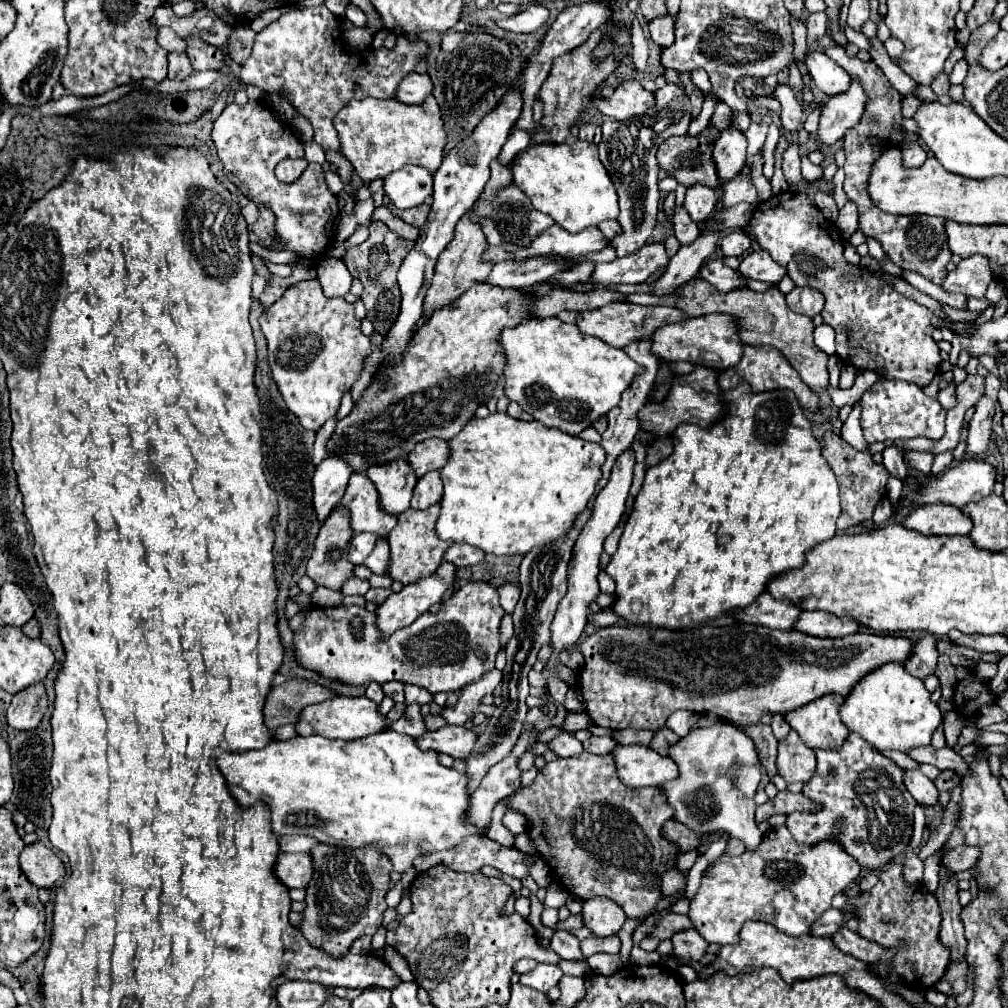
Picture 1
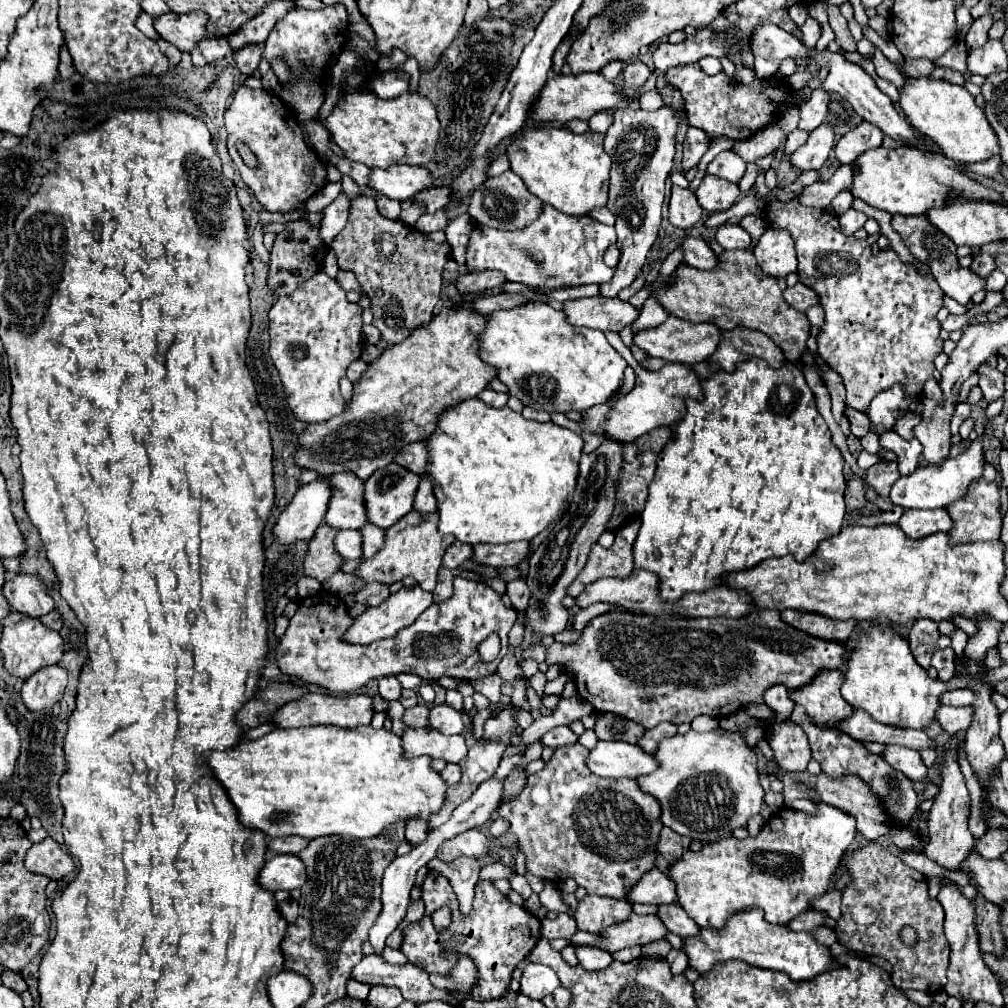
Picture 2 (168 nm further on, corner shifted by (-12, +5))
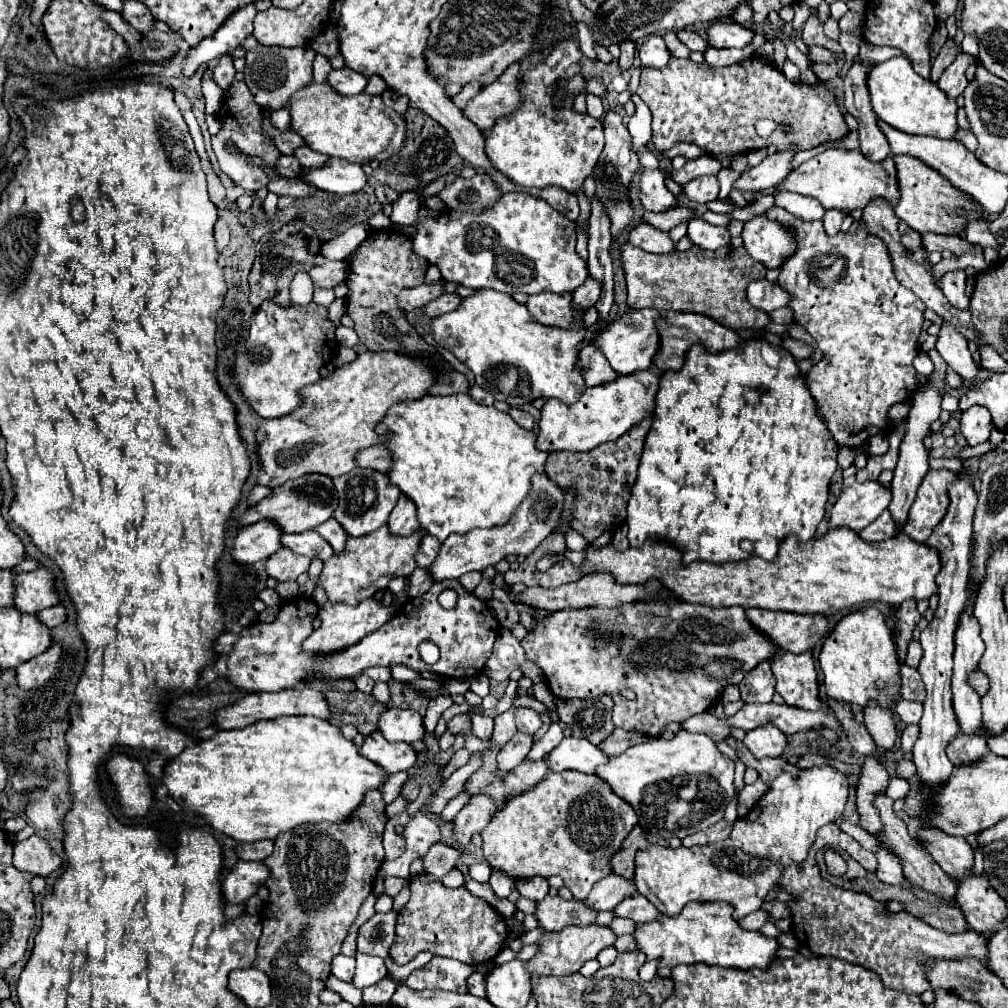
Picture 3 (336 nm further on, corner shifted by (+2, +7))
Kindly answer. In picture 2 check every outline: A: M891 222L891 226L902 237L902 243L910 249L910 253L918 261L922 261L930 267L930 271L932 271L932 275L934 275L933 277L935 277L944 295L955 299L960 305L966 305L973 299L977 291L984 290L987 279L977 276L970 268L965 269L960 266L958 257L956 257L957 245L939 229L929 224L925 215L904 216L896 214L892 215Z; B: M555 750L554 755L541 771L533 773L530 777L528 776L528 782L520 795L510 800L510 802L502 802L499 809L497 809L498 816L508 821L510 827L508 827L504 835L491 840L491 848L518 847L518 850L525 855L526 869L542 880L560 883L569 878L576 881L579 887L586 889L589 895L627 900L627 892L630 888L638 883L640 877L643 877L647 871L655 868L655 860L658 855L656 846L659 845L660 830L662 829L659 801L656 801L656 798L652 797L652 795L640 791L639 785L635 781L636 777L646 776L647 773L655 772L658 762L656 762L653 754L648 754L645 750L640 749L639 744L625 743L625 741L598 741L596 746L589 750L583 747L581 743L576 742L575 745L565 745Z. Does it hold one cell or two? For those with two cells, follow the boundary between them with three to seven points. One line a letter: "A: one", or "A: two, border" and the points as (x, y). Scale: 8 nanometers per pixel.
A: one
B: two, border (589, 750), (584, 758), (585, 764), (597, 775), (612, 778), (627, 777), (634, 780)

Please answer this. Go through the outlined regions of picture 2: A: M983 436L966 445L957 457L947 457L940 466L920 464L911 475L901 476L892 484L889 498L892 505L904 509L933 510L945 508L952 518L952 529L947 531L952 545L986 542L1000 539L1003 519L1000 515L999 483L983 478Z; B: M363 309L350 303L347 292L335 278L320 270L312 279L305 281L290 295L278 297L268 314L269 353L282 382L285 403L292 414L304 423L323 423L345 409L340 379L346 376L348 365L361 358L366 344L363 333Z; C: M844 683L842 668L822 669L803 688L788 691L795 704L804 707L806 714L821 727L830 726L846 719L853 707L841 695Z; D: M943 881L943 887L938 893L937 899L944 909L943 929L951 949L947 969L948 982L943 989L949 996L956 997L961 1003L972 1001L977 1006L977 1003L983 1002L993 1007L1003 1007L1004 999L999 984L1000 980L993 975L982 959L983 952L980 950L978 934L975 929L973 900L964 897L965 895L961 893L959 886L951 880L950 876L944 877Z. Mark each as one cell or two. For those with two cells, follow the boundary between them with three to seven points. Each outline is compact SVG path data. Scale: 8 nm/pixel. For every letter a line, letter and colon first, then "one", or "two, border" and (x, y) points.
A: two, border (982, 478), (977, 478), (966, 489), (966, 493), (961, 499), (954, 500), (946, 508)
B: one
C: one
D: one

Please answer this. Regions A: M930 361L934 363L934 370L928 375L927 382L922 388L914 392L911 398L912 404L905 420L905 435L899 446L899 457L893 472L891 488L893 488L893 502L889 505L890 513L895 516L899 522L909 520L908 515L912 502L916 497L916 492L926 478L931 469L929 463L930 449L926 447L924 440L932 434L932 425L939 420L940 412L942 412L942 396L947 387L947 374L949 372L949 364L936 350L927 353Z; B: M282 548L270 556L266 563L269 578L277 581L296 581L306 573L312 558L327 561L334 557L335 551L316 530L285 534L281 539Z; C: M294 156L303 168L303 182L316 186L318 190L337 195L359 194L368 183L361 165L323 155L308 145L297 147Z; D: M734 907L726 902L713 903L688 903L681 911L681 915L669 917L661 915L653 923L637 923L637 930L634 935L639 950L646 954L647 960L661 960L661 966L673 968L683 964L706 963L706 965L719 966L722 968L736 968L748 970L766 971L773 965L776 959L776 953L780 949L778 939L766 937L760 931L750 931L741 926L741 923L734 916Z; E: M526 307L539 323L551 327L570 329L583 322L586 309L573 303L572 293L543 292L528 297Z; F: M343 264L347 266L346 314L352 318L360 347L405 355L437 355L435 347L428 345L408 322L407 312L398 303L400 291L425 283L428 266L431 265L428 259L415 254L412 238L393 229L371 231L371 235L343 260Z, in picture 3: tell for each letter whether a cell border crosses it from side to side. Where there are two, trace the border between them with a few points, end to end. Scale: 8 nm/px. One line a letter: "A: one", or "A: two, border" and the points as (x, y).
A: one
B: two, border (282, 546), (291, 548), (311, 558)
C: two, border (330, 157), (322, 166), (303, 168)
D: one
E: one
F: one

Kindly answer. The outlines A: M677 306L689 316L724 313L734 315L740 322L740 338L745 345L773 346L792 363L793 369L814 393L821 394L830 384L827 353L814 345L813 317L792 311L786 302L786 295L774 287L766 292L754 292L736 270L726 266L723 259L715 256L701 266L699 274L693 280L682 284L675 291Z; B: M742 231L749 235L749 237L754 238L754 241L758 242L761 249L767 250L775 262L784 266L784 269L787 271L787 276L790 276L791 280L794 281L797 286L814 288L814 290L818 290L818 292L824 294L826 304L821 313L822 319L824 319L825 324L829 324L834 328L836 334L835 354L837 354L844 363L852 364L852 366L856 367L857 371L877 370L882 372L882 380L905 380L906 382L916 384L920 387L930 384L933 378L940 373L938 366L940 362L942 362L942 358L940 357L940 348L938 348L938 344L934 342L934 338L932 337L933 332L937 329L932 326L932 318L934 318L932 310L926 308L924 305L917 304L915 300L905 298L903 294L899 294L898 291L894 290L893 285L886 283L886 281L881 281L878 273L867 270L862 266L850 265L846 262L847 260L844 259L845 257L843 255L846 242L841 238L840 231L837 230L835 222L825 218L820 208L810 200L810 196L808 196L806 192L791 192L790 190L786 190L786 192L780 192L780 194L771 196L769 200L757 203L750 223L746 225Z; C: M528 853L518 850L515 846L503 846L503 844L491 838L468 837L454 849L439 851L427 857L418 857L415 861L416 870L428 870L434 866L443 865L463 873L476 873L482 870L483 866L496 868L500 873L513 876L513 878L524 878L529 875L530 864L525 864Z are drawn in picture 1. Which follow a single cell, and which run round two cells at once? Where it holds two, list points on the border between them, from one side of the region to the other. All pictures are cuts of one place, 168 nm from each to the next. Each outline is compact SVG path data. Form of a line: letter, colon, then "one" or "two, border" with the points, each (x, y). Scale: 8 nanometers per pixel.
A: two, border (697, 277), (699, 276), (709, 281), (721, 291), (747, 288)
B: one
C: one

